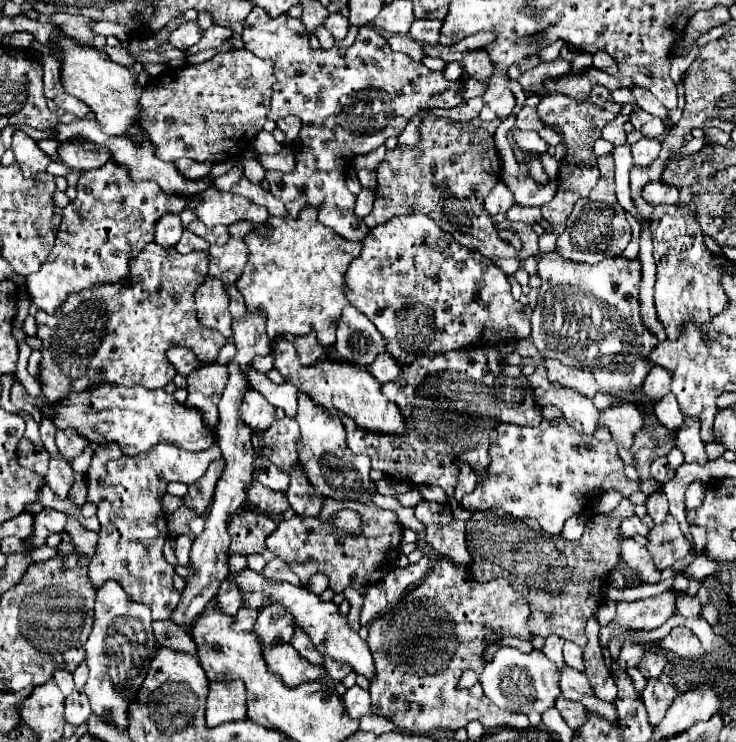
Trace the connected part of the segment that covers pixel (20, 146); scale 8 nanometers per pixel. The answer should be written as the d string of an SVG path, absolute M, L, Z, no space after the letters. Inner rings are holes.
M25 132L13 134L11 150L15 152L15 158L17 158L25 178L29 178L35 172L45 172L51 162L51 158L45 152L41 152L37 142L33 138L29 138Z

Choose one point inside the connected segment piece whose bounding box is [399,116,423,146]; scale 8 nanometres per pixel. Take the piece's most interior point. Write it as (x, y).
(411, 135)

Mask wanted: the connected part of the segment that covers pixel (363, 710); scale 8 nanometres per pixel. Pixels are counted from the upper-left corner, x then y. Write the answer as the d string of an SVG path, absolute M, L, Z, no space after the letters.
M353 686L343 694L343 704L345 704L345 712L349 718L361 718L363 714L371 714L371 698L369 692Z

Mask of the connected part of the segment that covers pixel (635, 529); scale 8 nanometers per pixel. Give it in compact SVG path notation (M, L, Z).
M637 516L633 518L625 518L621 522L621 536L627 538L627 536L635 536L635 534L641 534L641 536L647 536L649 528L645 524L641 524L641 520Z

